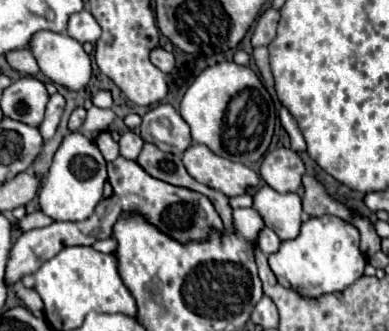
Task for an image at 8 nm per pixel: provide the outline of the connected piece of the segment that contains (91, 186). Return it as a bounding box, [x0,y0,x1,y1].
[39,132,107,222]

